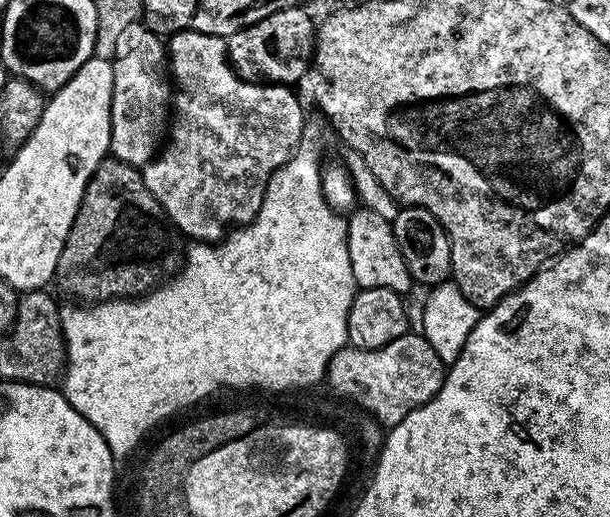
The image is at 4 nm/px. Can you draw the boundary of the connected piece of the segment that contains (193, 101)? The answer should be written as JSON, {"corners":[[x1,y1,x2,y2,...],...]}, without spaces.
{"corners":[[193,28,169,35,168,70,172,75,172,121,168,126,168,137,158,150,157,157,141,167,142,179,148,192,156,196,175,227,187,239,196,240,200,210,204,210,194,190,194,176,198,170,196,162,200,160,200,134,210,140,210,130,218,130,218,138,222,128,220,124,228,122,228,118,246,116,240,112,232,114,232,110,248,110,250,114,260,112,264,116,282,120,290,118,290,126,294,126,294,130,304,130,302,106,297,96,290,91,293,89,289,85,247,82,230,67,230,58,226,55,226,39,208,36]]}

